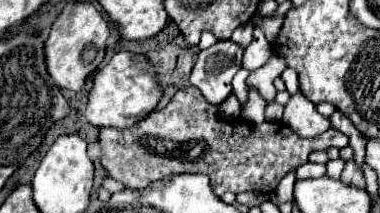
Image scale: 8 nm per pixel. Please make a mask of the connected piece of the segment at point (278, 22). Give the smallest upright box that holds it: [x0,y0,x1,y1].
[254,16,284,44]

